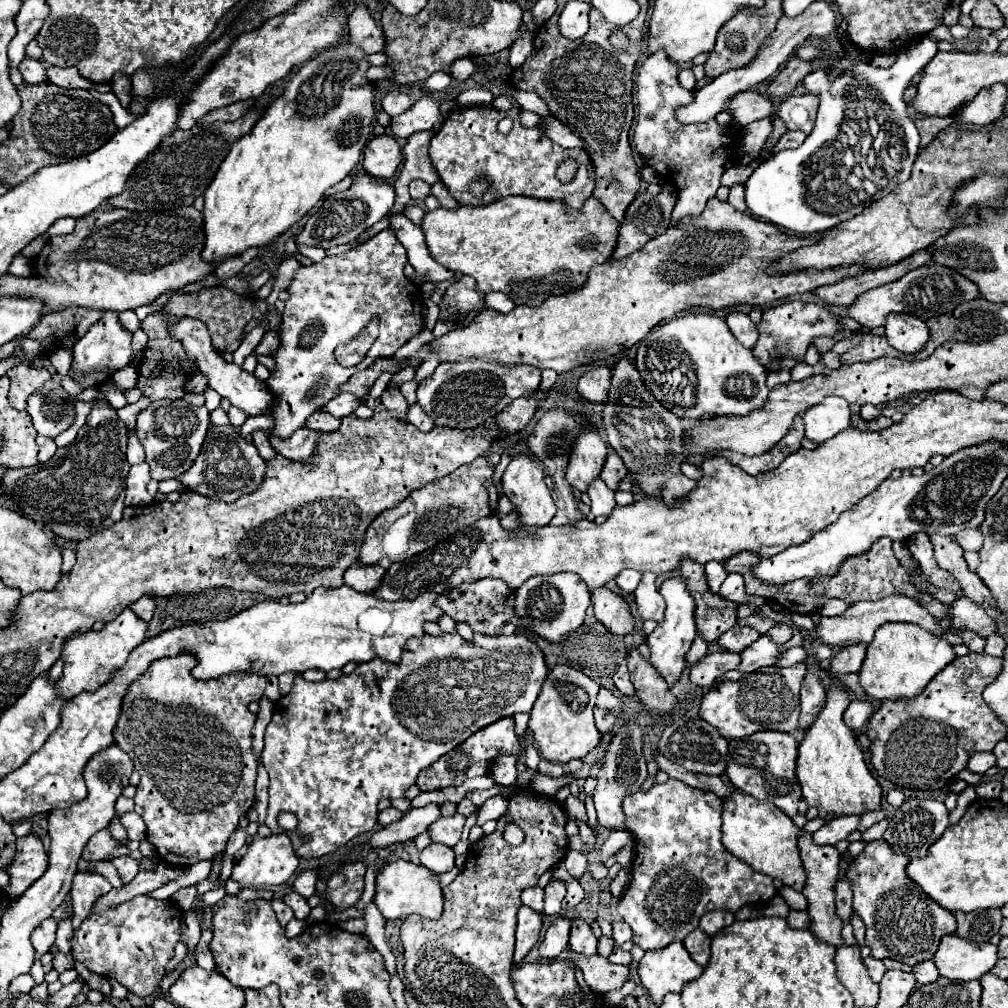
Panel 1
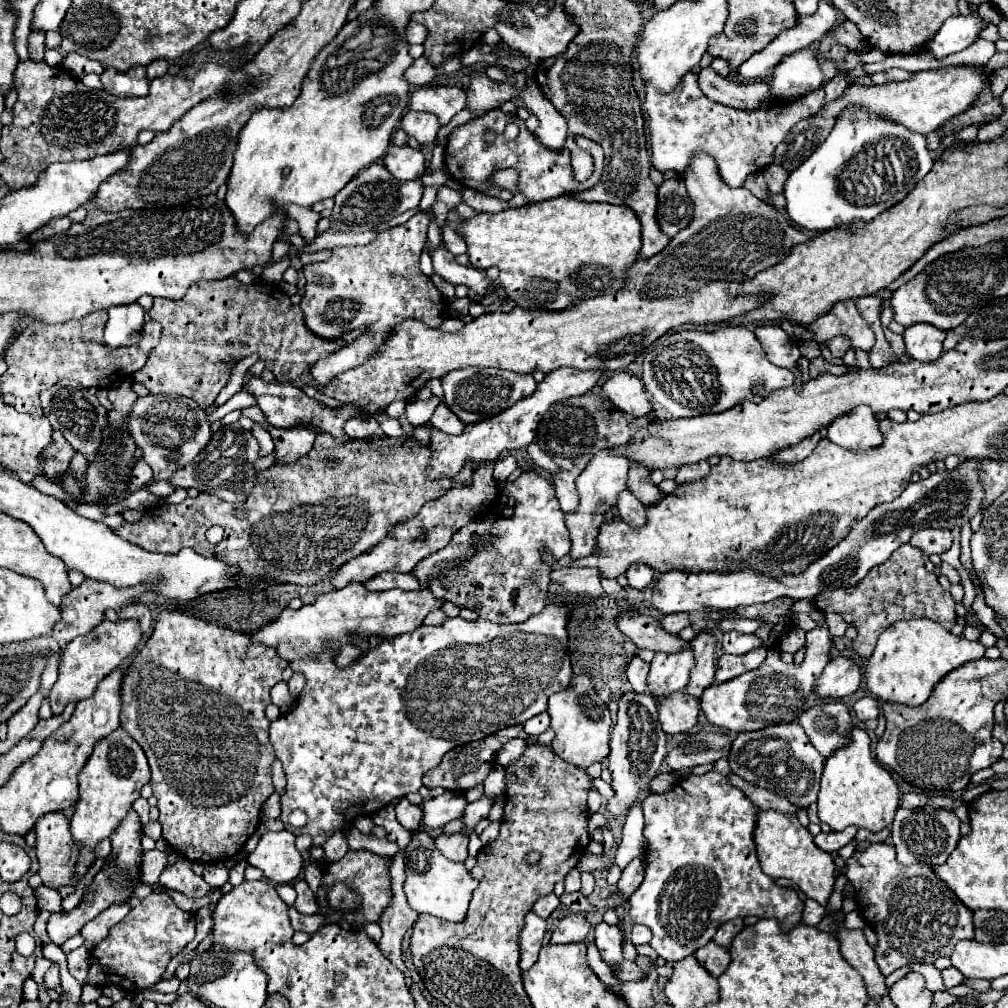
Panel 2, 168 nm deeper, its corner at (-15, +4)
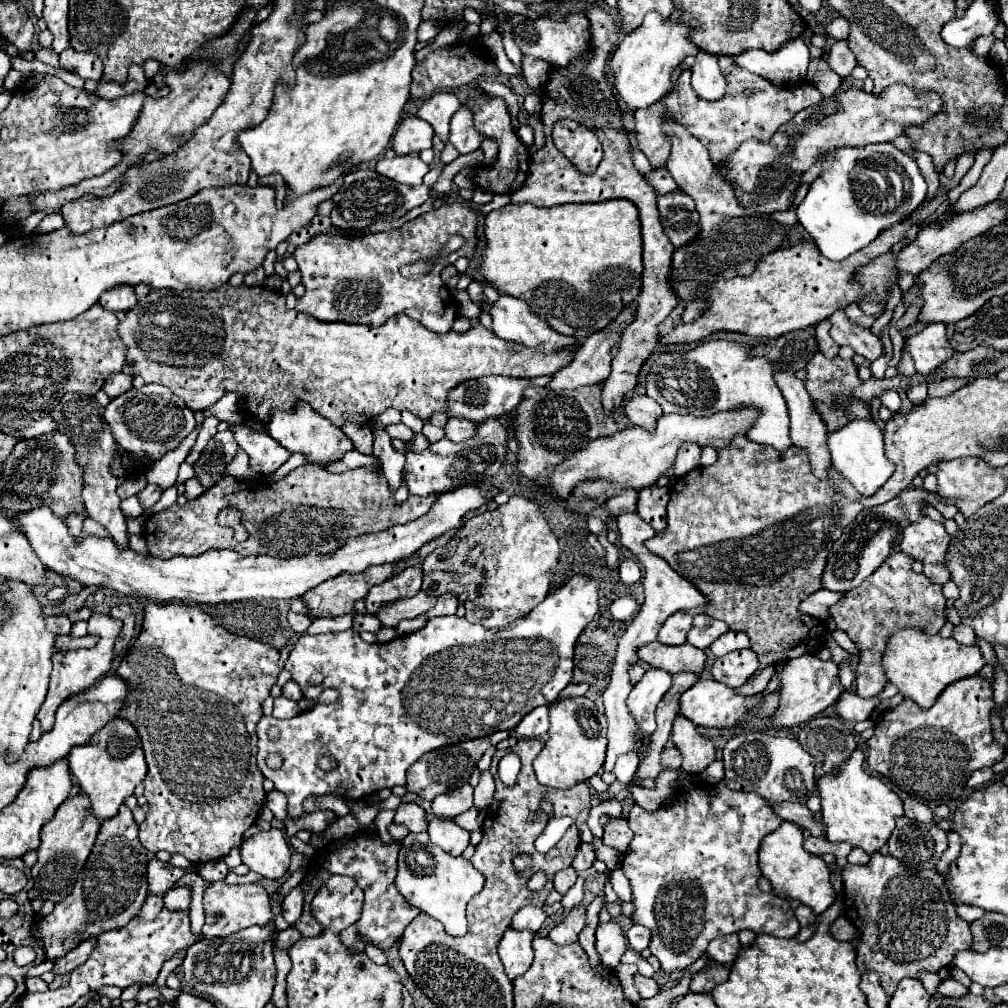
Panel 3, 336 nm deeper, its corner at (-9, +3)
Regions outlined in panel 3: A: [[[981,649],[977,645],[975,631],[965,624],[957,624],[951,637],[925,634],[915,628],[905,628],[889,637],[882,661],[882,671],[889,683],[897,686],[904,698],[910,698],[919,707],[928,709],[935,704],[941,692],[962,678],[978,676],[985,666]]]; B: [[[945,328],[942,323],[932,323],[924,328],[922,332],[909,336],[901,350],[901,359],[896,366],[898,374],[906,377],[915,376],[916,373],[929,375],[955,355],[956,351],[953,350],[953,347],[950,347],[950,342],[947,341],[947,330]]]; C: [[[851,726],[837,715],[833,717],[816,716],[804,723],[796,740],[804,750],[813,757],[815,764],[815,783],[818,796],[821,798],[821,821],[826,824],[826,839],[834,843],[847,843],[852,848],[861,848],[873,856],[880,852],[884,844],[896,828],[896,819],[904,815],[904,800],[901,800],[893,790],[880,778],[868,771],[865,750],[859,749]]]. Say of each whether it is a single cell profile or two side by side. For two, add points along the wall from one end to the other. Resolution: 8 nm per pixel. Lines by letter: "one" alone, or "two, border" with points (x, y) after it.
A: two, border (949, 637), (952, 637), (962, 645), (976, 645)
B: two, border (904, 346), (912, 358), (916, 372)
C: two, border (857, 748), (833, 774), (824, 775), (815, 782)

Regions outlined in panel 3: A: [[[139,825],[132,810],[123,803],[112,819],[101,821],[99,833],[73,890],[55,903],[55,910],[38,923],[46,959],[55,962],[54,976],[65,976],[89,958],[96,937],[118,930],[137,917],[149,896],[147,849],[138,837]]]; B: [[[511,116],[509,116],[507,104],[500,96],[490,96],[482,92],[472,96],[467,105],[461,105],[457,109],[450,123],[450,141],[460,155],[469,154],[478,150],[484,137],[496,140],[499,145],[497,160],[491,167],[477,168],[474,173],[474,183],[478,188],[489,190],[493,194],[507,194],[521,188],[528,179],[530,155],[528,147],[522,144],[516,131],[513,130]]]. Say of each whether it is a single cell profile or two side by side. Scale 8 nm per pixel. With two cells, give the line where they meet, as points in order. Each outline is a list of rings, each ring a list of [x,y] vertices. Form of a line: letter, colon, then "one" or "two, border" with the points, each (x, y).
A: two, border (95, 937), (91, 936), (88, 939), (82, 940), (55, 962)
B: two, border (467, 105), (472, 112), (473, 126), (484, 136)

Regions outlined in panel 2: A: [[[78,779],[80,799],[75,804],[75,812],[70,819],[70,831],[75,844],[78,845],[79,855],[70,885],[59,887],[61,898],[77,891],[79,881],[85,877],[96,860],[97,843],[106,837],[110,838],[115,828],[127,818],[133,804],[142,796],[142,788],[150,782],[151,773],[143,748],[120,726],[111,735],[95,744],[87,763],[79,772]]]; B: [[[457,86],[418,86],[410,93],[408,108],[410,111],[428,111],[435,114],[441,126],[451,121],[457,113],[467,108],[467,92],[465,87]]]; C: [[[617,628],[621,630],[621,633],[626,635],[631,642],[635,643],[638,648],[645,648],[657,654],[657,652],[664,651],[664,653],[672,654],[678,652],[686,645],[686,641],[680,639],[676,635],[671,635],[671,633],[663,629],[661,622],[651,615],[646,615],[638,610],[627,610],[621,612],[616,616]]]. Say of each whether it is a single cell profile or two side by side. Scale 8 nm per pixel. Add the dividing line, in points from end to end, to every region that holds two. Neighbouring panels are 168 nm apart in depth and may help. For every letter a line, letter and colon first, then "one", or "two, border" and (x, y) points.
A: one
B: one
C: one

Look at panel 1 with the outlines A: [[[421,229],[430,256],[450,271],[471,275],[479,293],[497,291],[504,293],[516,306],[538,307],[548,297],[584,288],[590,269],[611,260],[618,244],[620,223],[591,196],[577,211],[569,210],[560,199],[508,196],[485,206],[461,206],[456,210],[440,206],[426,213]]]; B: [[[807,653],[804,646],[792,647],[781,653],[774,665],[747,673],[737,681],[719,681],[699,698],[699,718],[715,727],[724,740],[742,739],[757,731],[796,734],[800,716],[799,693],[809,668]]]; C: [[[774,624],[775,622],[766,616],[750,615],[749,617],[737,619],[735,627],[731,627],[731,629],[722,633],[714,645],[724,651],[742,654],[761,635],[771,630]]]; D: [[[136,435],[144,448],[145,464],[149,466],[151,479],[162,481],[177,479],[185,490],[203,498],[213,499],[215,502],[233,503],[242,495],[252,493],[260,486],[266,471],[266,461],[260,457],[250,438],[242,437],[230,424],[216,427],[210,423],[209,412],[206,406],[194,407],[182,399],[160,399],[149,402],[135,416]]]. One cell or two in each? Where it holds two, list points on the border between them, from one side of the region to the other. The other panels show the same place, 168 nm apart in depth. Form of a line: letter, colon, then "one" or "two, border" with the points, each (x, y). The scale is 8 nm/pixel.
A: one
B: two, border (805, 662), (798, 662), (784, 667), (775, 664)
C: two, border (735, 627), (749, 626), (760, 635)
D: two, border (211, 424), (207, 428), (199, 452), (191, 465), (177, 478)

